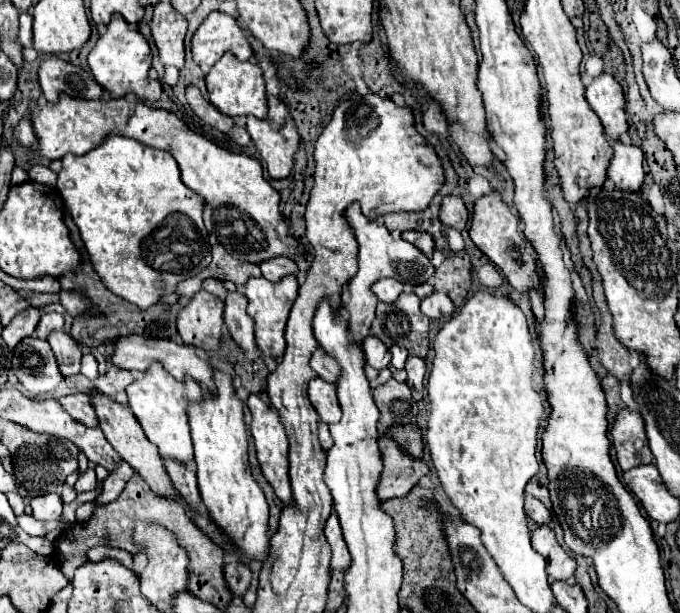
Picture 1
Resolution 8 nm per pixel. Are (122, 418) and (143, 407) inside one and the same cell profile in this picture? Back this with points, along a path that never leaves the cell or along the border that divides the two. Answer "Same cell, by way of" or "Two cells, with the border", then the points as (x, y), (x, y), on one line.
Two cells, with the border (128, 406), (141, 424), (147, 439), (157, 446), (163, 461)

